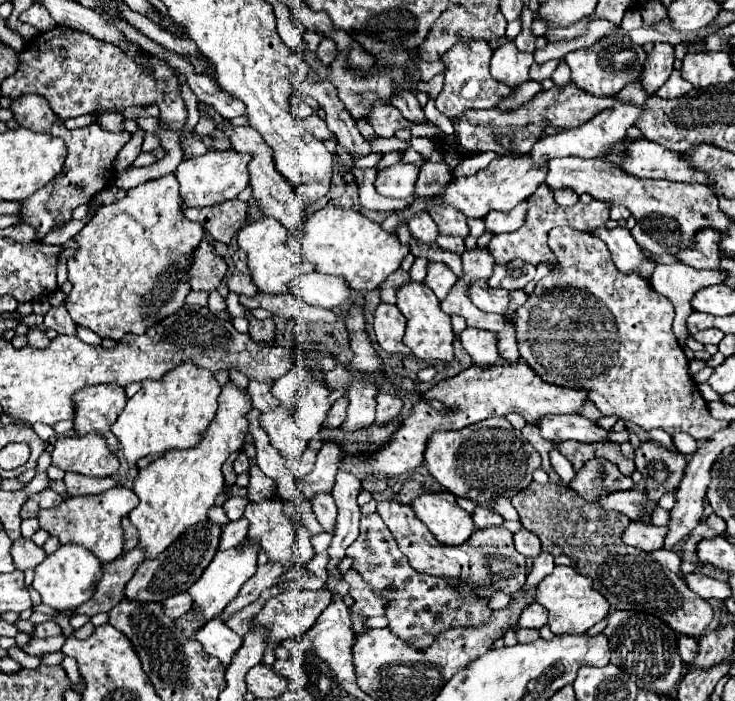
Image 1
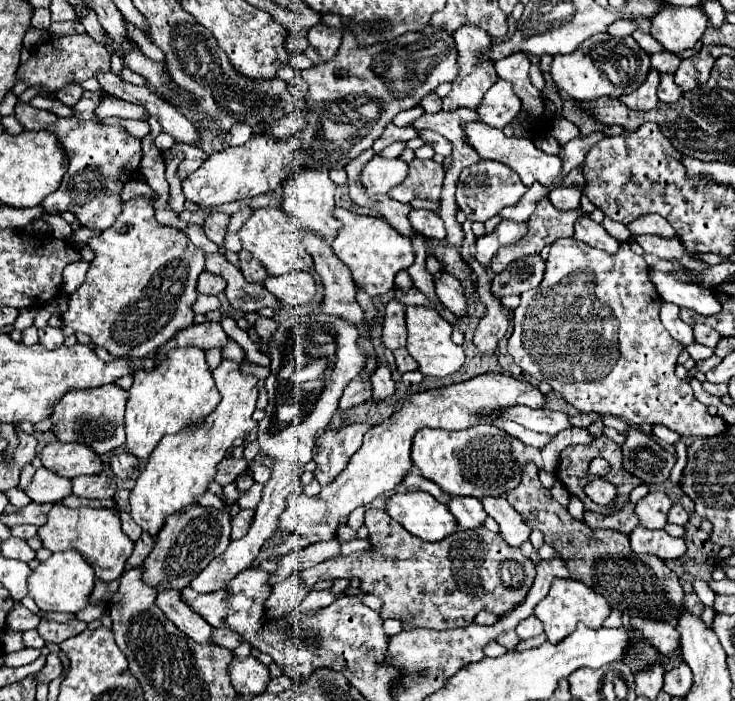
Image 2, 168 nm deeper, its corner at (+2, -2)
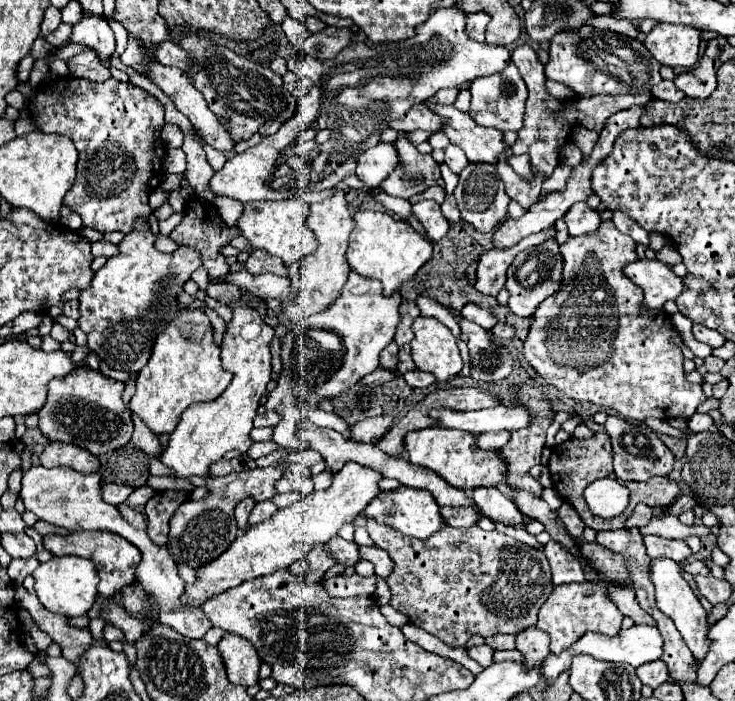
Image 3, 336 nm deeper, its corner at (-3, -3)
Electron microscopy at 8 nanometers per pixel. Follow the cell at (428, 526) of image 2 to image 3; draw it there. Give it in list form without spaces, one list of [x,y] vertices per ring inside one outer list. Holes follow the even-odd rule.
[[[400,485],[394,491],[380,491],[372,501],[370,507],[366,507],[366,511],[362,513],[368,519],[374,519],[378,523],[384,523],[404,535],[416,537],[416,539],[426,539],[430,535],[434,535],[436,531],[440,531],[444,525],[442,515],[440,515],[440,507],[434,503],[434,497],[428,491],[418,491],[414,487],[406,487]]]

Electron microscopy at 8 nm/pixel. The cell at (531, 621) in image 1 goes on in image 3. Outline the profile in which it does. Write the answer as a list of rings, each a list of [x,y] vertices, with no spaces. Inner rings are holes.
[[[530,627],[516,635],[516,649],[524,655],[526,667],[538,667],[538,663],[542,663],[546,655],[550,655],[548,645],[550,637],[536,627]]]

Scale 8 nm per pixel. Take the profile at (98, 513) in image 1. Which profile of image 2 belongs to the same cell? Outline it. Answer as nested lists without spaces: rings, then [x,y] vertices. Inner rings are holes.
[[[55,504],[49,512],[45,526],[39,528],[37,536],[43,540],[43,546],[51,552],[77,550],[95,570],[95,578],[103,582],[111,582],[119,578],[125,570],[125,560],[133,552],[133,540],[121,530],[119,508],[67,508]]]

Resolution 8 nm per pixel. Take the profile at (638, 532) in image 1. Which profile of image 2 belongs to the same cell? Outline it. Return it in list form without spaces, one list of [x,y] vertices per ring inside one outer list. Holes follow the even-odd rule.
[[[637,526],[629,536],[629,540],[631,540],[631,550],[635,554],[649,554],[661,560],[679,558],[687,550],[683,538],[673,538],[665,530],[647,530]]]

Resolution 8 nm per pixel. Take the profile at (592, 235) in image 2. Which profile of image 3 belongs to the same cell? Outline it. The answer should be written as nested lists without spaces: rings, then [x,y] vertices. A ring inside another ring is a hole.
[[[576,203],[564,215],[564,221],[568,225],[570,235],[586,235],[586,233],[592,233],[598,229],[600,215],[598,215],[598,211],[590,209],[586,203]]]

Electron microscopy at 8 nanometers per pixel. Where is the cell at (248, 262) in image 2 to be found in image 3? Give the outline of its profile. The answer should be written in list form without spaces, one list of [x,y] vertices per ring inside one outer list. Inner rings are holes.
[[[252,251],[246,261],[246,269],[252,275],[274,273],[280,277],[288,277],[288,267],[282,263],[282,259],[274,259],[272,255],[266,255],[266,251]]]

